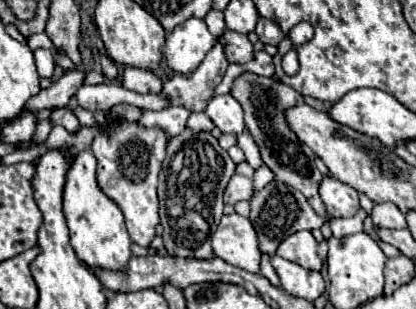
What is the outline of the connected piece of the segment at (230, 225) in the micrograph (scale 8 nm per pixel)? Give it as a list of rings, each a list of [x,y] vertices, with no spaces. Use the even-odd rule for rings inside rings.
[[[223,216],[211,244],[215,256],[219,256],[221,260],[247,272],[259,274],[261,252],[257,248],[257,234],[245,216]]]

